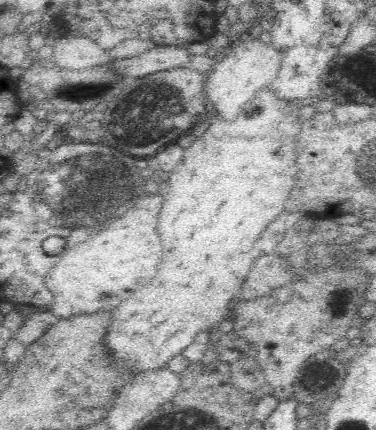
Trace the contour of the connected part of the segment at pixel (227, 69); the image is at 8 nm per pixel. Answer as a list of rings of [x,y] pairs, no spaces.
[[[255,32],[234,39],[226,52],[228,54],[224,56],[224,60],[214,66],[212,74],[206,80],[206,94],[208,94],[210,102],[216,106],[216,110],[220,110],[222,118],[236,118],[240,108],[246,102],[250,102],[260,88],[264,88],[276,80],[276,74],[282,66],[284,52],[276,50],[270,44],[264,44]]]

